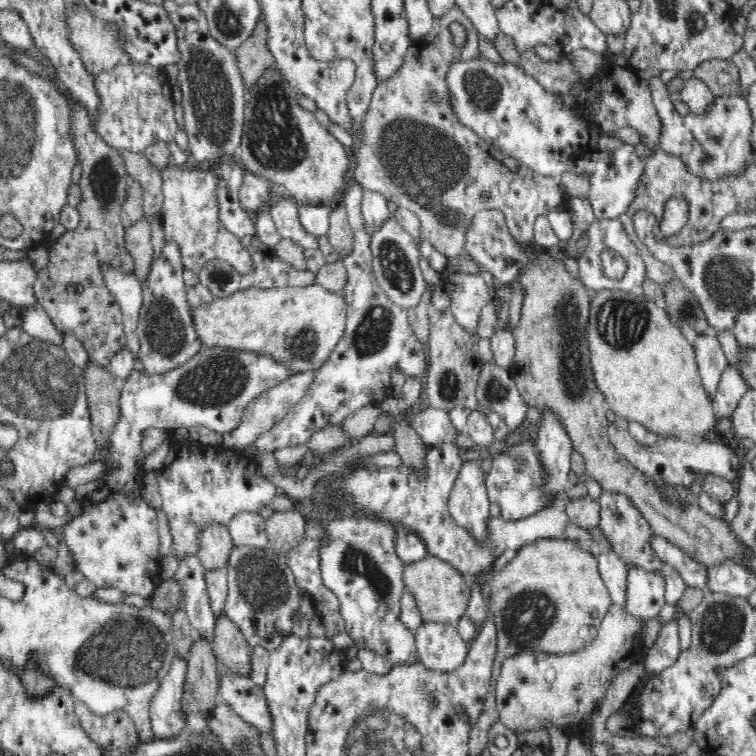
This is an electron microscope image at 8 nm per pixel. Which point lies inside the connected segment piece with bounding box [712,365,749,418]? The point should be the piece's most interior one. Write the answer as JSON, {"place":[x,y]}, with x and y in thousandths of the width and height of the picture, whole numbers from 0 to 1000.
{"place":[967,513]}

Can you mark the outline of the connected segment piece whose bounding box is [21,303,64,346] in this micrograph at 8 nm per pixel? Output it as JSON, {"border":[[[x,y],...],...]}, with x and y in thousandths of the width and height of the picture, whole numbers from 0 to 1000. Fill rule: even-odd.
{"border":[[[45,401],[42,407],[30,413],[29,437],[45,447],[82,458],[82,440],[74,433],[66,418],[58,411],[56,403]]]}

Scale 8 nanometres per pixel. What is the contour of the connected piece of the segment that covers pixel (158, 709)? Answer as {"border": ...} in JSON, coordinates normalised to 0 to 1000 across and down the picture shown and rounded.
{"border":[[[231,868],[213,894],[210,913],[204,918],[197,938],[201,970],[205,976],[224,978],[243,963],[238,946],[238,925],[247,894],[247,876]]]}

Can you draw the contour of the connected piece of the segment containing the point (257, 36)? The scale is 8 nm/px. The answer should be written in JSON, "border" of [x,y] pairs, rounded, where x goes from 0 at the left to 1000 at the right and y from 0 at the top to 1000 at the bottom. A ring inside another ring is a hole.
{"border":[[[348,19],[340,29],[340,37],[310,70],[325,119],[340,111],[341,102],[349,98],[354,89],[364,87],[362,75],[354,65],[354,41]]]}

